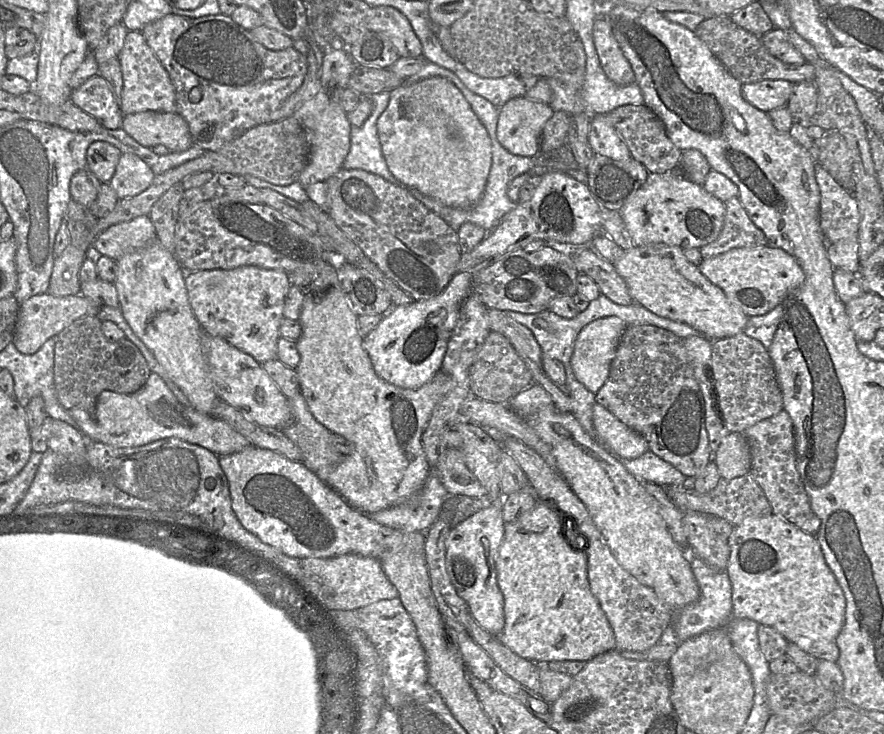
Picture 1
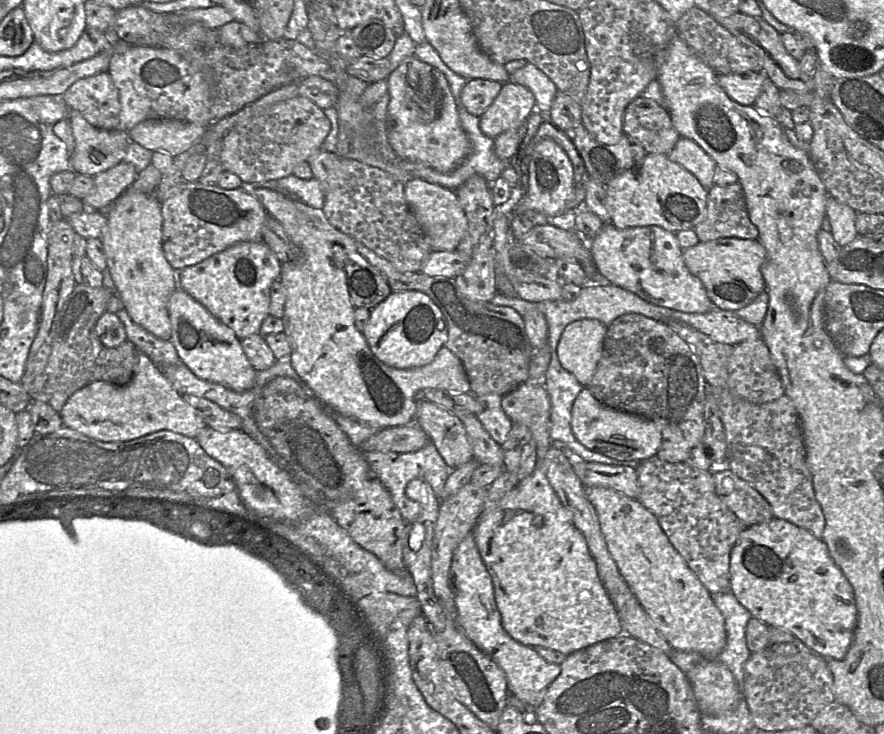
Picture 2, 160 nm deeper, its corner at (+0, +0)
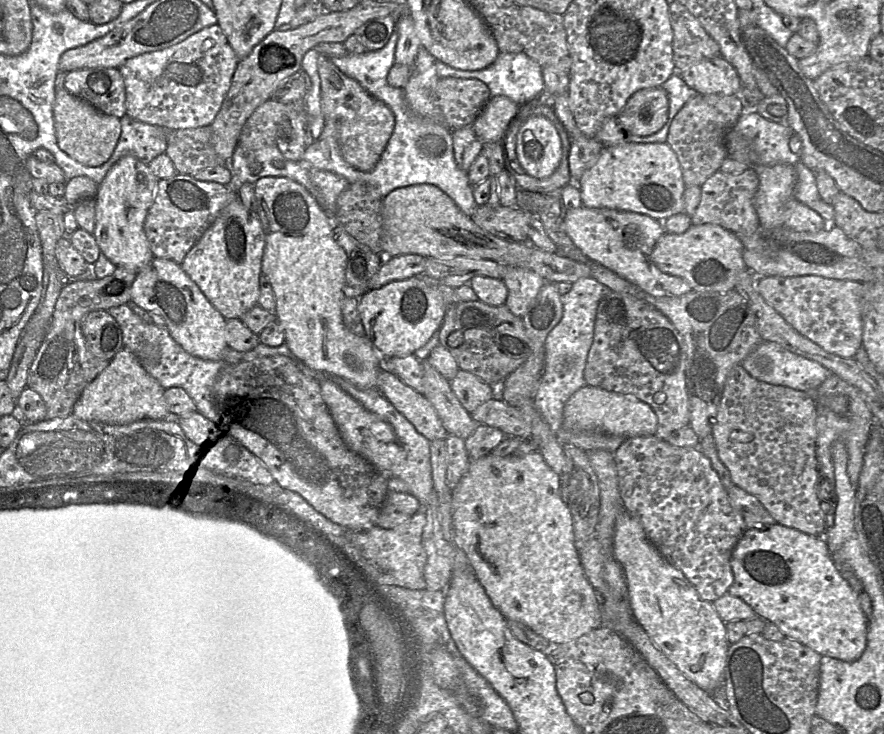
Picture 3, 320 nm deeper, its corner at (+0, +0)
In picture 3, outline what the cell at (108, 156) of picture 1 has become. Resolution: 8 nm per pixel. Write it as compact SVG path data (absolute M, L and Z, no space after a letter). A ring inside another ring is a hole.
M66 89L56 92L53 115L58 146L72 159L88 167L99 167L110 159L122 133L119 118L100 112Z

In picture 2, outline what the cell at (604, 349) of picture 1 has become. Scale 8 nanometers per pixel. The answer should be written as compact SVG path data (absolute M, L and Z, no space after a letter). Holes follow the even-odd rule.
M581 319L566 326L557 353L562 367L573 374L584 387L592 380L601 358L607 326L596 319Z

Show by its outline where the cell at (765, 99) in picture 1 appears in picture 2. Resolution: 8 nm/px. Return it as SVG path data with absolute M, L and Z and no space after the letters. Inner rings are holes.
M763 72L718 74L717 82L735 102L753 106L766 78Z

